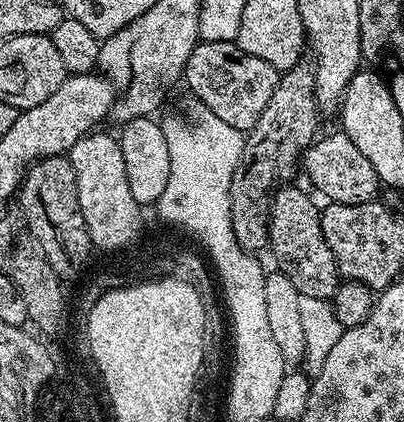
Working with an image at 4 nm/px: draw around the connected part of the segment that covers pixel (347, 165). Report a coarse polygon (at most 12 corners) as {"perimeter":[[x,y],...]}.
{"perimeter":[[324,134],[300,159],[330,202],[364,204],[376,168],[346,134]]}

